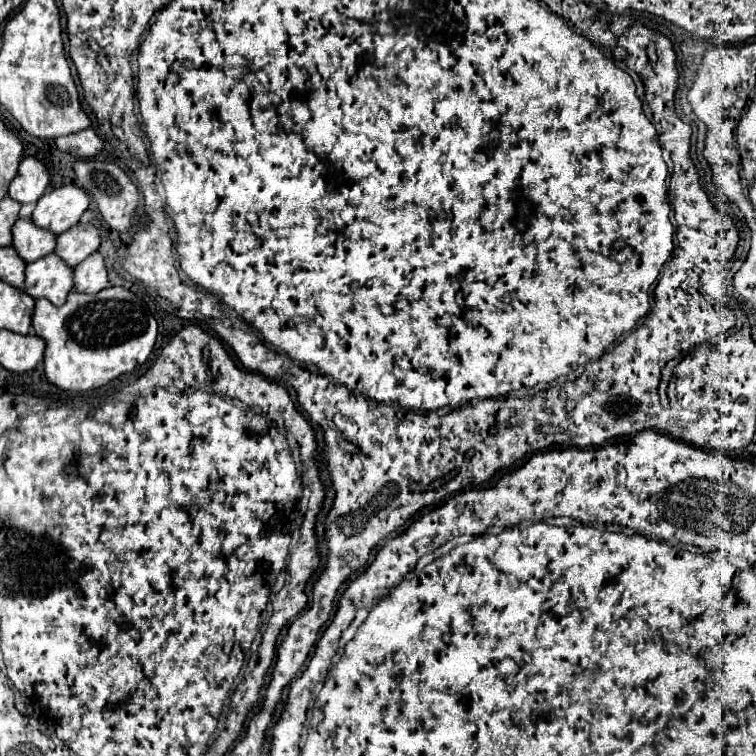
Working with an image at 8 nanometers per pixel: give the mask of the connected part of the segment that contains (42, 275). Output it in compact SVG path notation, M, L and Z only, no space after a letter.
M49 254L27 264L23 290L33 298L47 298L55 306L63 304L73 290L73 268L67 266L57 254Z

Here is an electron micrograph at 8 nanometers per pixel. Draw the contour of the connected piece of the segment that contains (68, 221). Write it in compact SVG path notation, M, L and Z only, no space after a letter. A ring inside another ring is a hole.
M75 184L55 188L37 202L33 222L55 234L63 234L79 222L81 214L89 208L89 202L89 194Z

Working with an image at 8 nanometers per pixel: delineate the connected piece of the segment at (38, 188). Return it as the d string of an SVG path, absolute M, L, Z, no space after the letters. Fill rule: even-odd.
M33 156L23 158L19 172L9 186L9 196L21 204L37 202L51 182L51 174L43 162Z

